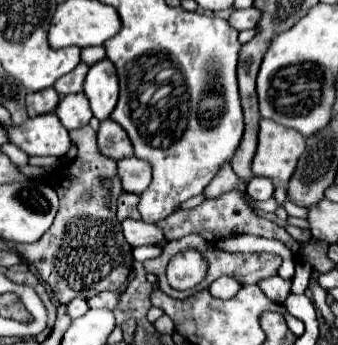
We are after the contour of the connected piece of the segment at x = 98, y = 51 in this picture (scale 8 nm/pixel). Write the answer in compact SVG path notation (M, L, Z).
M102 46L82 48L82 62L84 62L84 64L88 64L88 66L96 64L96 62L98 62L98 60L102 60L104 56L106 56L106 52L104 52L104 48L102 48Z

